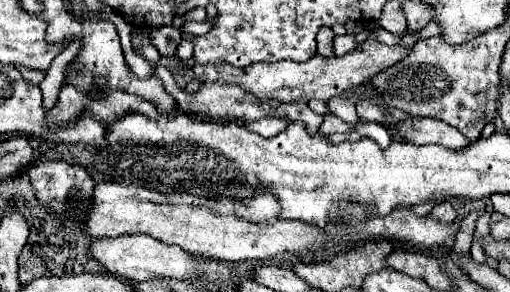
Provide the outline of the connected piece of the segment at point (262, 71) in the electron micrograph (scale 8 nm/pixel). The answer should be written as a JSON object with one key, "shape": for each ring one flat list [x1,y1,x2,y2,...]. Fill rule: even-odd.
{"shape":[[323,26,317,36,317,51,311,60,307,62,293,62,293,60,279,60,275,64,249,64,247,68,237,68,233,64,227,64,223,60,211,62,211,64,195,64,193,72,199,80,215,80,215,82,231,82,231,84,243,84,247,92,255,92,255,96,263,96,263,100,279,100,279,102,289,102,289,100,303,100,309,102,311,98,327,102,335,94,349,90,351,86,359,86,361,82,373,78,375,74,383,72,385,68,397,64,403,60,411,48,409,46,387,46,377,40,375,34,369,34,369,38,357,46,355,50,347,52,341,58,335,58,333,39,335,35,331,28],[333,57,333,58,327,58]]}

